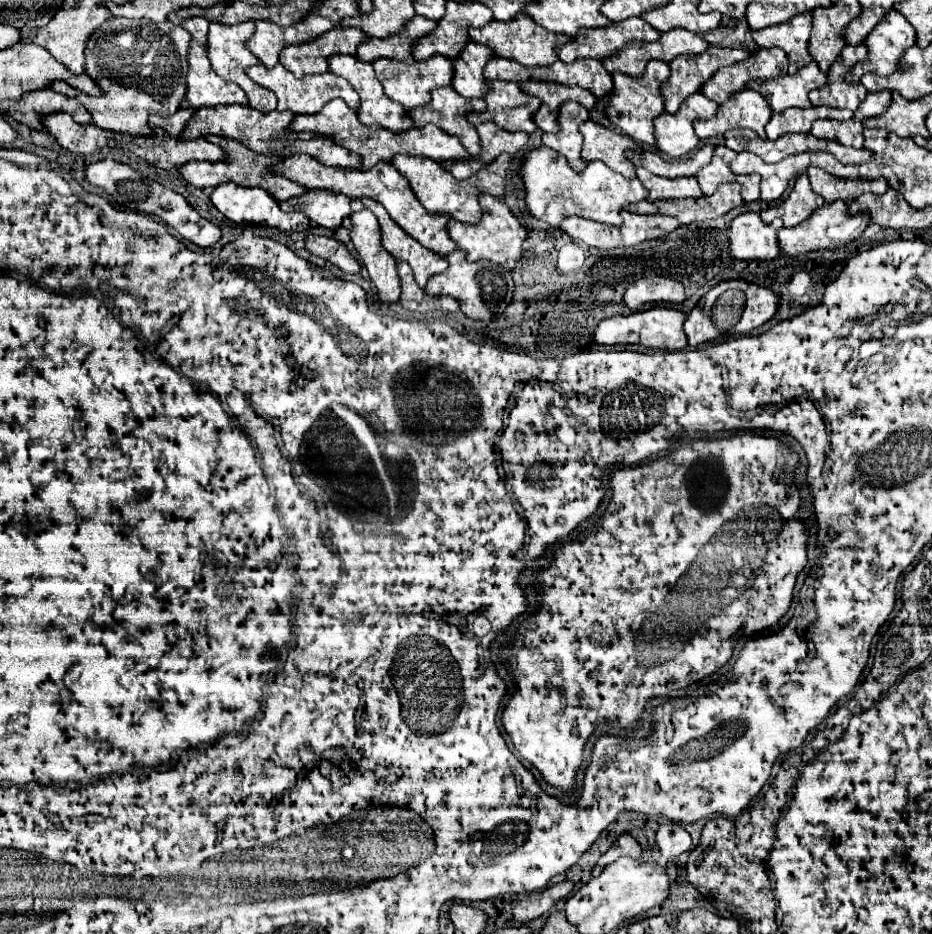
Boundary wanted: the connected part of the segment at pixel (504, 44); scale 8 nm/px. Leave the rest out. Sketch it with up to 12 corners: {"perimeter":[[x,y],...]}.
{"perimeter":[[526,13],[472,29],[472,41],[524,67],[552,65],[570,41]]}

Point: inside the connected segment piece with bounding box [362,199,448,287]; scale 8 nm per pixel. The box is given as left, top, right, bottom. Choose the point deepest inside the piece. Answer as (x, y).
(424, 263)

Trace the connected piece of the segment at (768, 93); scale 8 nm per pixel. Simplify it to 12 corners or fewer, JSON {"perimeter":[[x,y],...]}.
{"perimeter":[[816,61],[796,75],[750,81],[772,111],[812,107],[808,93],[828,83]]}

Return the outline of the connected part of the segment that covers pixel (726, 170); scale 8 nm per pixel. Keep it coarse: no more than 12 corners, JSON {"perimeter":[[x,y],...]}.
{"perimeter":[[720,145],[710,165],[696,173],[700,189],[712,195],[736,181],[730,163],[736,151]]}

